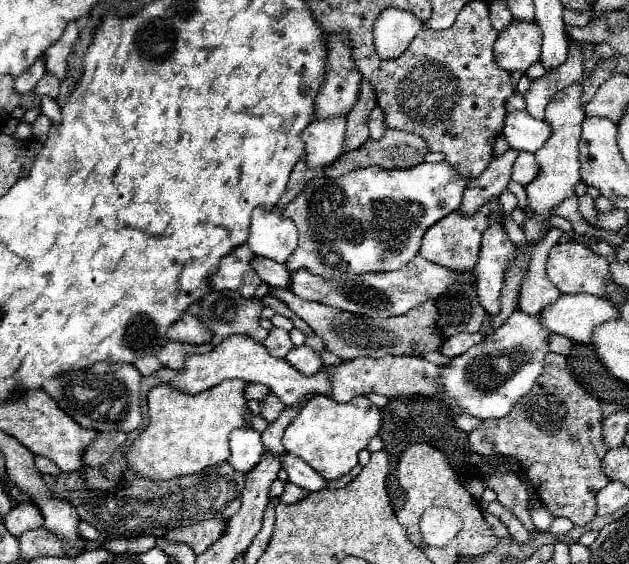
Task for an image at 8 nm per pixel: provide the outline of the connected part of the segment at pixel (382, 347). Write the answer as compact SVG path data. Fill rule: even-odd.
M271 288L269 294L283 300L301 320L305 320L311 326L311 330L319 338L323 338L325 348L331 350L341 360L353 360L353 358L359 358L359 356L381 358L381 356L387 356L387 354L393 354L393 356L401 356L401 354L421 356L421 354L431 352L431 350L435 352L437 346L441 346L441 342L445 340L435 328L437 310L435 310L435 304L431 300L417 306L417 308L413 308L407 314L401 314L401 316L369 318L369 316L363 316L363 314L353 314L353 312L329 308L329 306L319 304L319 302L301 300L299 296L295 296L287 288Z

